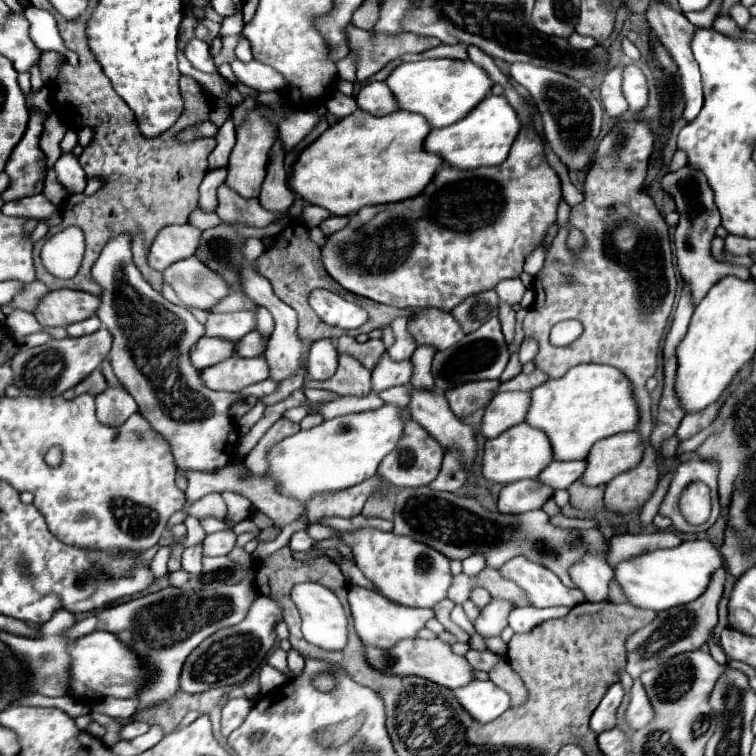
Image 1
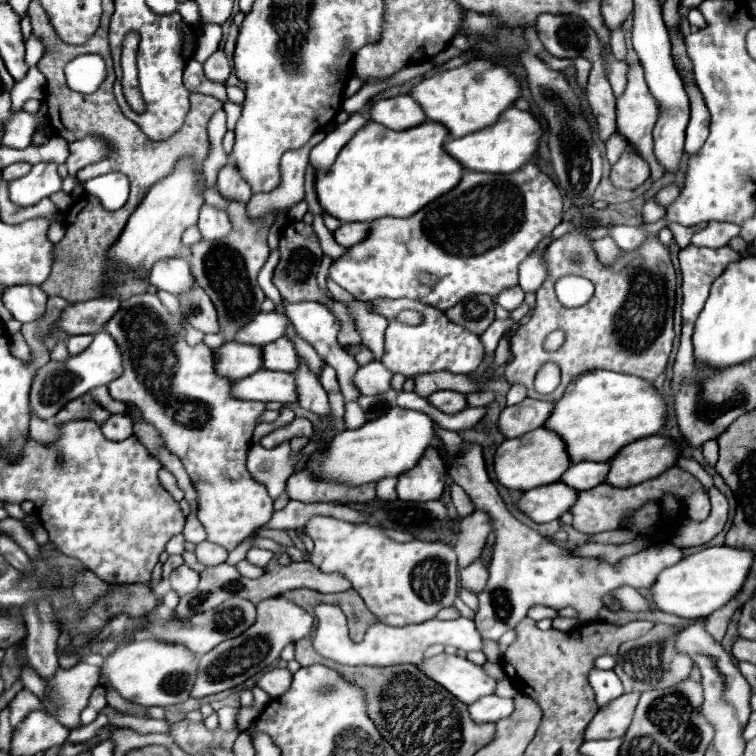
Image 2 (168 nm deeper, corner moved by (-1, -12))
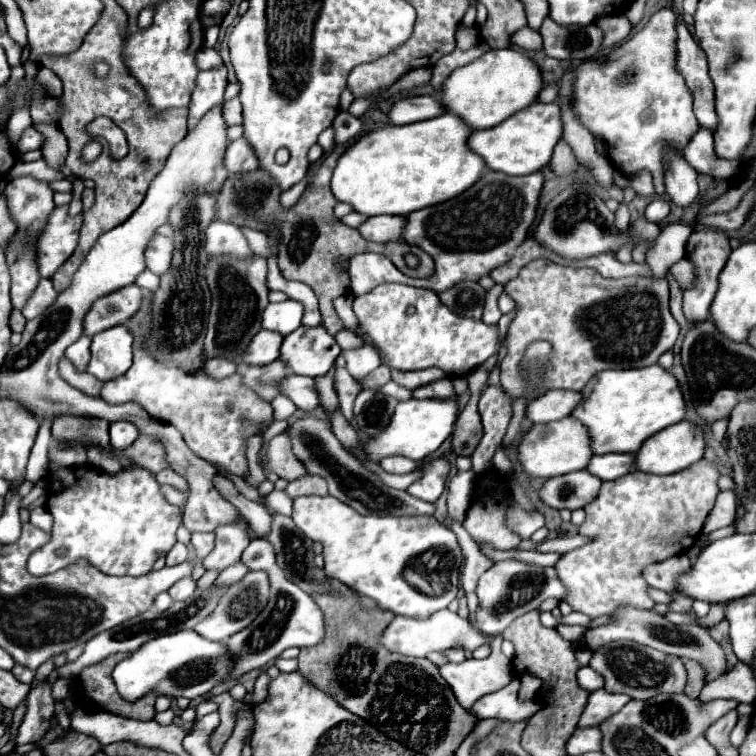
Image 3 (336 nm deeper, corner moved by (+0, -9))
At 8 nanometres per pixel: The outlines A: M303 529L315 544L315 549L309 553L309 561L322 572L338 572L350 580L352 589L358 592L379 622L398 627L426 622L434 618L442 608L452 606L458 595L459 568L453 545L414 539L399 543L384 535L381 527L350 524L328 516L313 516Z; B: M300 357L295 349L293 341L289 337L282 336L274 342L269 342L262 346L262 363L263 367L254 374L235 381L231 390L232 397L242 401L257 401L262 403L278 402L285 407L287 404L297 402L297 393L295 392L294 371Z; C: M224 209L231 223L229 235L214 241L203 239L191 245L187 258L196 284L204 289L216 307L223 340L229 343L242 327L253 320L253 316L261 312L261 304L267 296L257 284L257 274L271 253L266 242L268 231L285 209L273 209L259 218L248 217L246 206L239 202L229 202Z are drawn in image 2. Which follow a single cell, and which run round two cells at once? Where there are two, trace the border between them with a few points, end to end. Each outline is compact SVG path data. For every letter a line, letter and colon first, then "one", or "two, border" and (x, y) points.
A: one
B: two, border (263, 367), (278, 370), (292, 373)
C: one

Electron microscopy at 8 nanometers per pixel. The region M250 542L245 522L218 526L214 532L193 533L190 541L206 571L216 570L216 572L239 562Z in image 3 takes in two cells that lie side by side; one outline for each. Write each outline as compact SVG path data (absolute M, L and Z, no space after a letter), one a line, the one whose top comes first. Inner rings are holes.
M245 522L218 526L214 532L216 543L213 551L201 561L206 571L220 572L241 560L242 553L251 540L247 537Z
M196 532L192 534L190 543L195 548L198 560L203 560L211 551L216 543L215 532Z

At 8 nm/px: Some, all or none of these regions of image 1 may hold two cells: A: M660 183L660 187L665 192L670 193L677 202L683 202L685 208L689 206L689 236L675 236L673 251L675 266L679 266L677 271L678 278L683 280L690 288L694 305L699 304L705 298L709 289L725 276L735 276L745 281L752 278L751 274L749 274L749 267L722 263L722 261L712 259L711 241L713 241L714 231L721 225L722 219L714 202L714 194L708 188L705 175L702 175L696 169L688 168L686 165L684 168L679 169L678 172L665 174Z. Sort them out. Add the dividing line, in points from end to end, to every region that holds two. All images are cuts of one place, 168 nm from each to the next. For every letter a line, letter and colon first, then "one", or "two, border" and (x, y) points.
A: one

